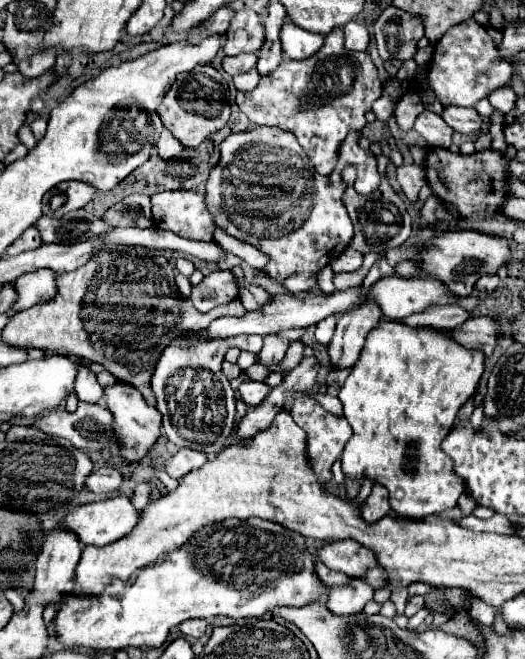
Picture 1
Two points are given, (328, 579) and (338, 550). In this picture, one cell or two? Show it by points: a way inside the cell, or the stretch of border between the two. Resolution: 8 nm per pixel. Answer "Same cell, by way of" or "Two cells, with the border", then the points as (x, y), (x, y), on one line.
Two cells, with the border (316, 560), (321, 560), (329, 569), (334, 569), (335, 571), (342, 571), (343, 573), (345, 573), (345, 575), (348, 575), (350, 578)

